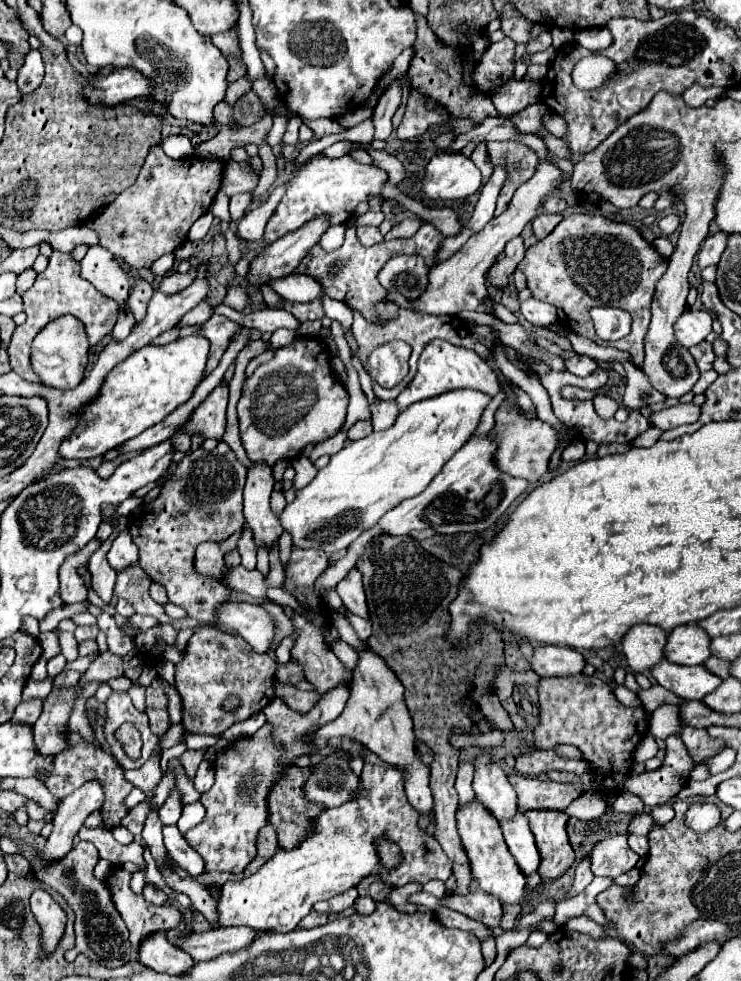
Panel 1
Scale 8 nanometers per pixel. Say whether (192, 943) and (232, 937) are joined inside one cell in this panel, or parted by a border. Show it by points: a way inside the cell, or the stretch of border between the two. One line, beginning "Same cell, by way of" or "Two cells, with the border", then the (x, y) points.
Same cell, by way of (212, 936)

